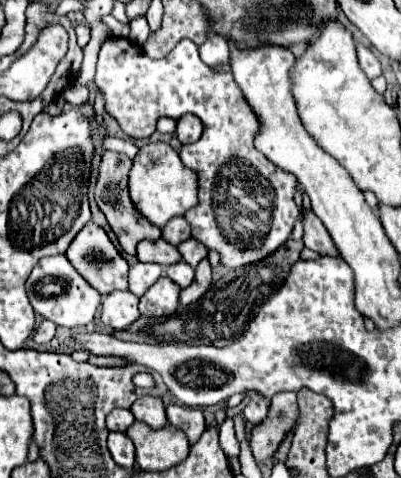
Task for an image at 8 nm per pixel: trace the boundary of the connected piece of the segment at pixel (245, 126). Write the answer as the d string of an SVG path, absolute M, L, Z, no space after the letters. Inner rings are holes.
M110 36L104 40L98 52L96 64L96 86L104 96L106 112L120 124L122 132L130 138L148 138L156 130L156 120L162 116L180 118L184 114L194 114L204 124L204 134L198 142L182 146L182 162L198 172L198 206L184 214L192 226L192 238L216 250L220 254L220 264L226 268L240 268L246 264L260 262L268 258L278 246L282 246L294 222L300 216L298 206L294 204L296 178L286 174L282 168L274 166L262 152L254 148L254 136L258 134L258 118L242 96L242 90L236 86L232 74L212 72L198 56L198 46L192 40L182 40L166 58L152 60L140 46L134 46L128 38Z

